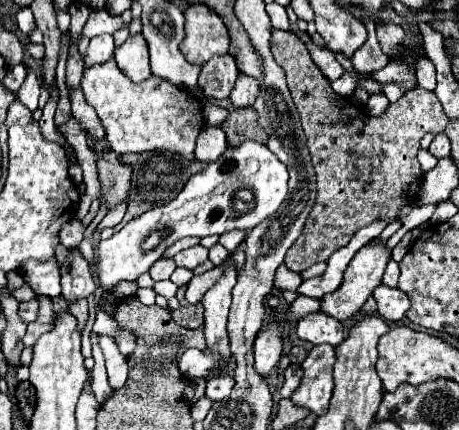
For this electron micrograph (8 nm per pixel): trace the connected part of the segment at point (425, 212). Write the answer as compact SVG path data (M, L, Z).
M415 204L405 205L398 213L398 218L401 221L402 226L387 240L387 247L392 250L406 232L428 221L434 213L436 207L437 204L429 204L426 206L417 206Z

